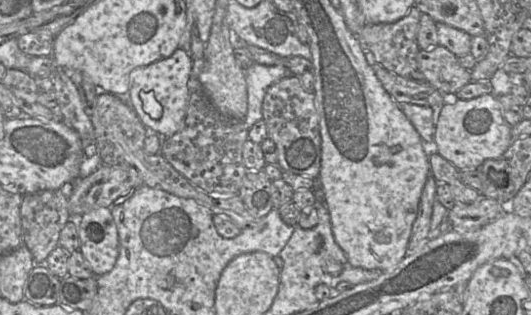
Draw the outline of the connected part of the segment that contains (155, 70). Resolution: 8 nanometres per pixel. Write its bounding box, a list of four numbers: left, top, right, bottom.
[119,49,192,138]

